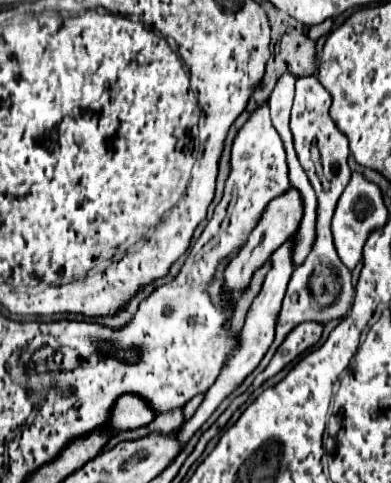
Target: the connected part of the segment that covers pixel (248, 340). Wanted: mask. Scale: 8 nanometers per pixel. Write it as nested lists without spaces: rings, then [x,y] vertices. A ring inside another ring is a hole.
[[[290,237],[284,245],[280,245],[280,247],[272,253],[272,257],[270,257],[272,269],[268,271],[266,281],[264,281],[264,287],[262,287],[260,295],[254,299],[254,303],[252,303],[252,307],[250,307],[250,311],[248,311],[246,325],[244,325],[244,329],[242,329],[242,345],[240,345],[240,349],[236,351],[236,355],[228,359],[228,365],[226,365],[224,371],[220,373],[218,381],[208,389],[208,393],[206,393],[202,405],[198,407],[198,411],[194,413],[194,417],[182,425],[182,431],[180,431],[180,439],[182,439],[182,441],[188,441],[188,439],[202,427],[202,423],[216,411],[216,407],[246,379],[246,375],[250,375],[250,373],[258,367],[258,363],[262,361],[266,349],[268,349],[270,343],[274,341],[274,327],[276,327],[280,303],[282,303],[284,293],[286,293],[286,285],[288,285],[288,281],[290,281],[290,275],[292,275],[292,271],[294,271],[292,247],[294,247],[294,237]]]

